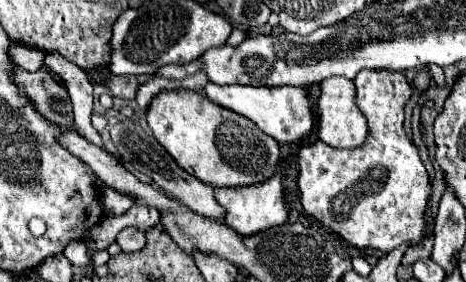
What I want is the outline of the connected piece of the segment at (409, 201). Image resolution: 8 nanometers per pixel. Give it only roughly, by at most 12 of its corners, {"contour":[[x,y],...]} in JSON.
{"contour":[[403,73],[353,83],[367,141],[299,151],[301,205],[353,247],[429,233]]}

